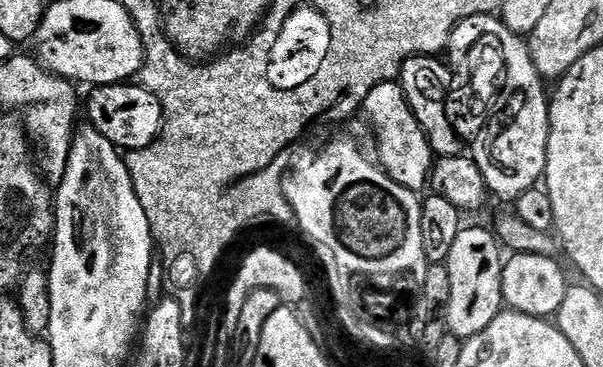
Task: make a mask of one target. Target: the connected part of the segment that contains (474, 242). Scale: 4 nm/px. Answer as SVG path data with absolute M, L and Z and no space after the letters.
M461 227L458 238L454 238L454 246L450 246L450 254L446 265L450 274L450 296L446 307L448 314L447 331L453 336L459 336L462 341L469 340L471 336L477 336L505 307L502 298L502 270L504 269L505 257L502 253L502 245L491 231L484 228Z

